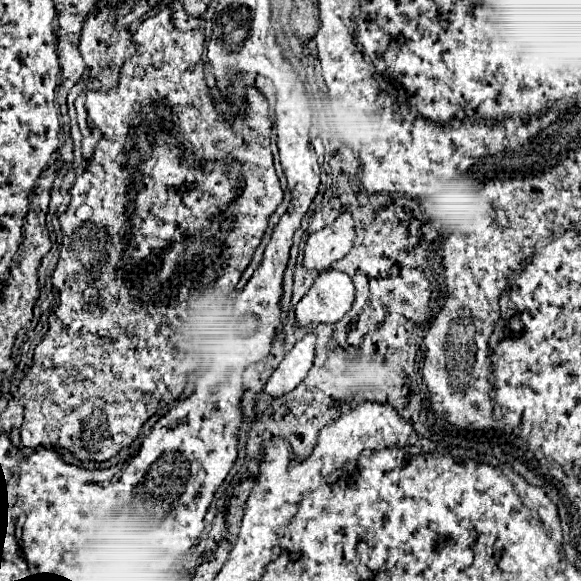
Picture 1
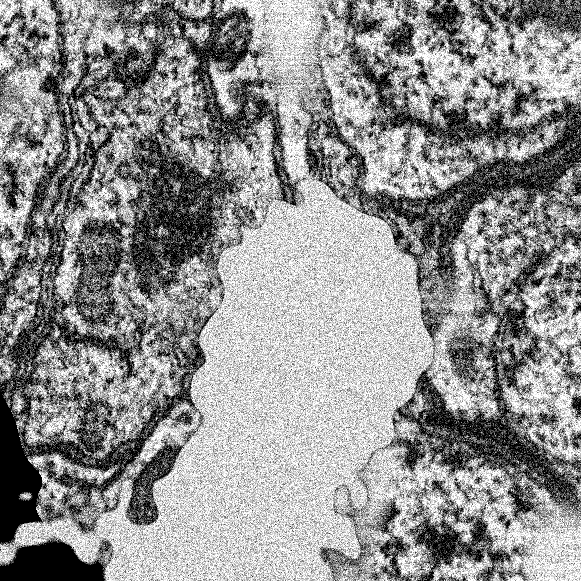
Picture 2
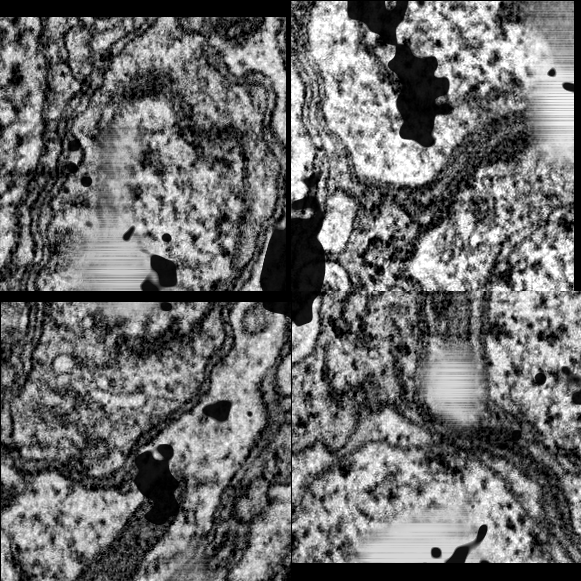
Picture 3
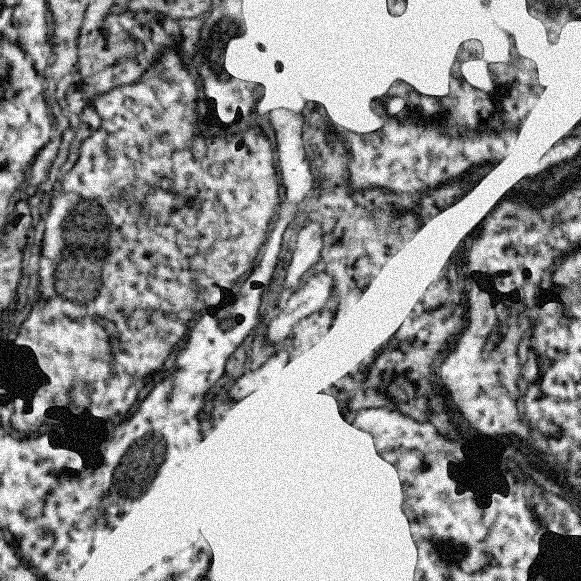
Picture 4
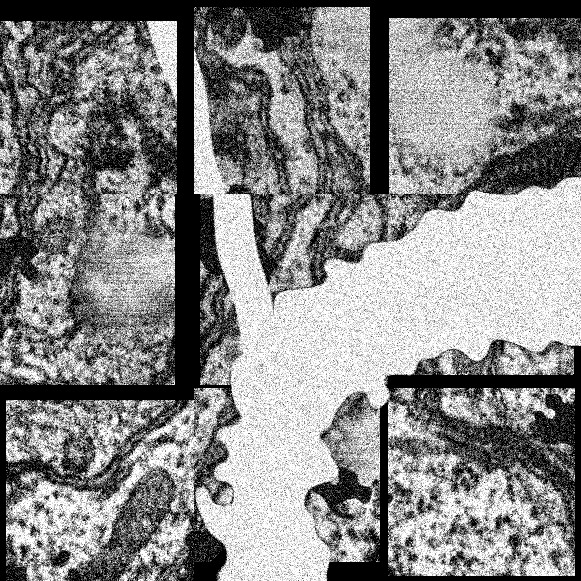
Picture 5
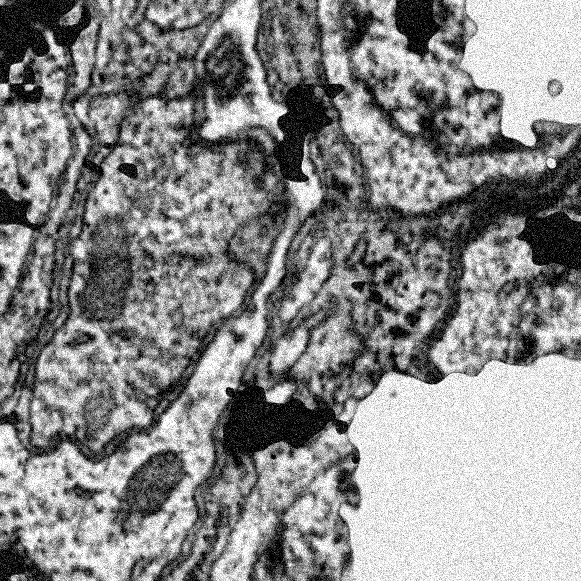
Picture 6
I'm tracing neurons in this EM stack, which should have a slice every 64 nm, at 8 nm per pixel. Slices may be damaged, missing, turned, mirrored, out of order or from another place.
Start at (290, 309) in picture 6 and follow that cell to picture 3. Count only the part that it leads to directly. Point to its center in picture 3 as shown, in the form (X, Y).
(332, 236)

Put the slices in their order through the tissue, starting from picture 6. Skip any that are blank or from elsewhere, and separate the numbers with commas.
6, 4, 2, 1, 5, 3

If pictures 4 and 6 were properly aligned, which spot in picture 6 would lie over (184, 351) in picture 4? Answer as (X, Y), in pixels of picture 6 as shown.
(200, 366)

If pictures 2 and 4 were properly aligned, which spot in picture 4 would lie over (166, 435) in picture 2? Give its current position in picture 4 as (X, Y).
(148, 417)

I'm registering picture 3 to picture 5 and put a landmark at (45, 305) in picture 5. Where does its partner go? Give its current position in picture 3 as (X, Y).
(84, 314)

